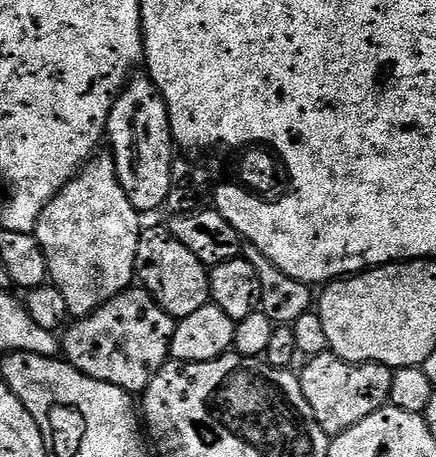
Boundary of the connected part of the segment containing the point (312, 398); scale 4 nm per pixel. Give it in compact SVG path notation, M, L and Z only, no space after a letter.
M331 352L317 354L309 357L308 362L301 370L298 370L302 396L306 396L306 404L310 404L310 412L314 412L314 420L329 436L335 436L354 428L366 416L378 412L383 406L389 405L390 384L393 371L389 366L383 366L377 362L347 362Z

